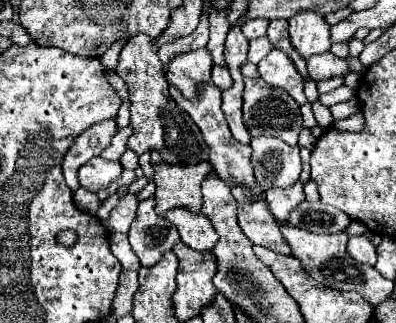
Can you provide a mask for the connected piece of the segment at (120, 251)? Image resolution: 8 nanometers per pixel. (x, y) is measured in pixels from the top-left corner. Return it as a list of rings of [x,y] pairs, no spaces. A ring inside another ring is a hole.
[[[112,233],[112,235],[110,235],[110,249],[112,249],[112,253],[116,255],[116,259],[122,263],[122,267],[128,267],[128,269],[132,269],[132,271],[138,271],[138,269],[140,269],[138,257],[134,255],[134,251],[132,251],[132,247],[130,247],[126,235]]]

